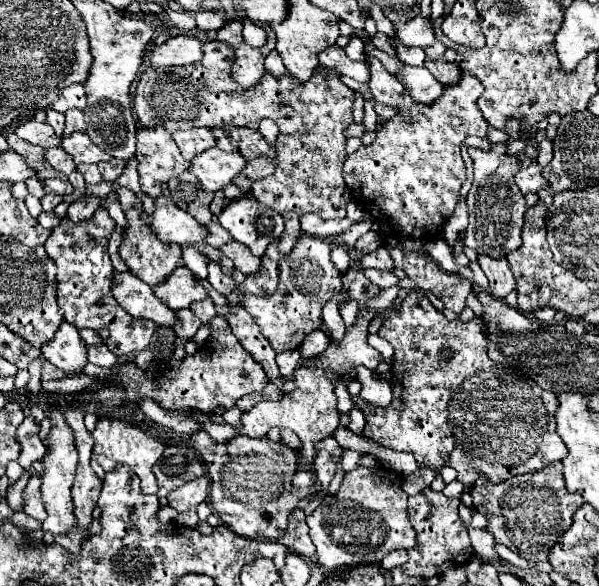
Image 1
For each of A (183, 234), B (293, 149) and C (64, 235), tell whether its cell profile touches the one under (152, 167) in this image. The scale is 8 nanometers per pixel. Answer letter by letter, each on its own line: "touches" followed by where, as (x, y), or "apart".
A: touches (161, 190)
B: touches (157, 125)
C: apart

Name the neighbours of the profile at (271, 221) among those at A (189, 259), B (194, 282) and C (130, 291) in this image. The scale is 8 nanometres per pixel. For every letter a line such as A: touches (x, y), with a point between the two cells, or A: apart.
A: apart
B: apart
C: apart

